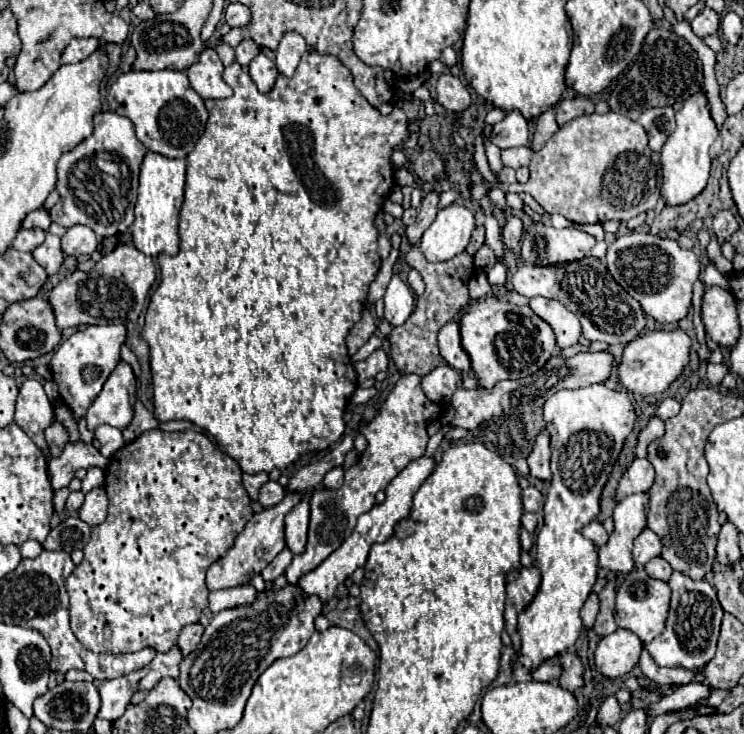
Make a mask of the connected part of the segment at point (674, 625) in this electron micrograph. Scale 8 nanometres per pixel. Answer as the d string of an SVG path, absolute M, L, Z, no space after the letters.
M674 572L668 580L672 588L670 614L666 620L666 630L656 636L646 650L658 666L682 666L688 670L704 668L716 654L716 642L722 624L722 606L716 598L716 590L706 580L692 580L680 572Z

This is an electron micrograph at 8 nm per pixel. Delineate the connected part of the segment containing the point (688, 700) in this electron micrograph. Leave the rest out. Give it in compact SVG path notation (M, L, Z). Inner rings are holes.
M692 682L692 684L676 688L672 694L660 698L658 702L652 702L646 708L646 714L648 716L660 716L660 714L666 714L666 712L688 708L688 706L694 706L698 700L706 698L708 694L710 694L708 686L704 686L700 682Z

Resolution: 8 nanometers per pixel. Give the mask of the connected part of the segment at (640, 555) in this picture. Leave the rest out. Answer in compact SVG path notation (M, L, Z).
M642 530L640 536L634 540L634 562L636 564L646 564L648 560L656 558L662 552L662 542L652 530Z

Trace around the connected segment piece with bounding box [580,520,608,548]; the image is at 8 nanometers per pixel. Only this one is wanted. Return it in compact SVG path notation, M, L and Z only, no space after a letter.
M594 520L594 522L588 524L588 526L584 526L580 532L582 532L586 538L590 538L598 548L608 542L608 534L606 534L604 526L602 526L598 520Z

